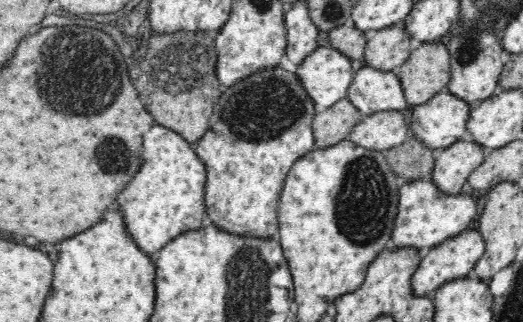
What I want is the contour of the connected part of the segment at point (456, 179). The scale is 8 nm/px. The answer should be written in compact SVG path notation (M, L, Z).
M469 136L456 139L448 146L435 152L432 178L442 191L458 192L474 168L484 161L488 151Z

